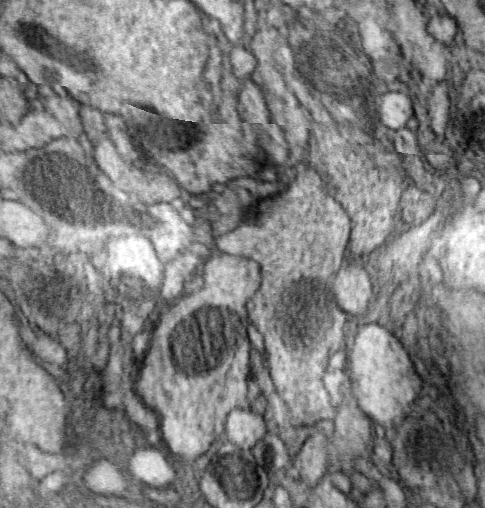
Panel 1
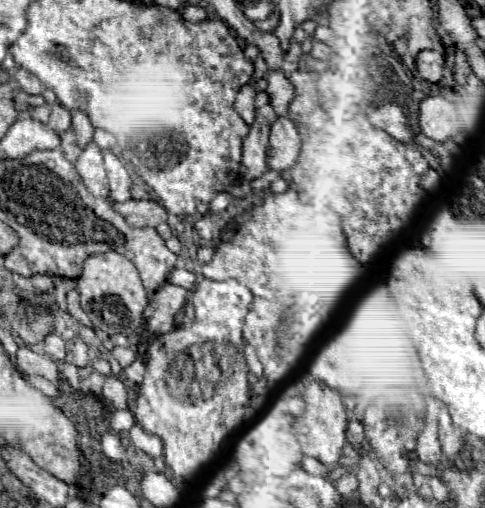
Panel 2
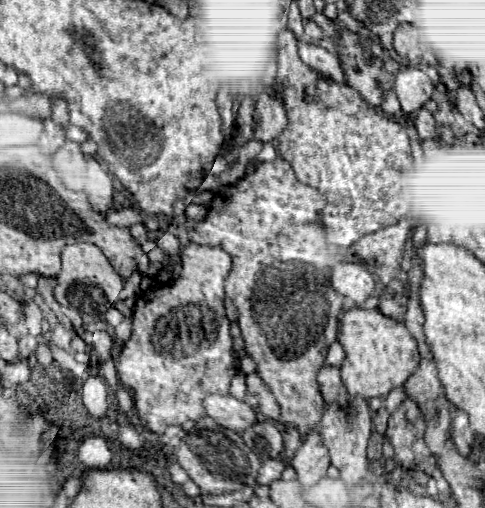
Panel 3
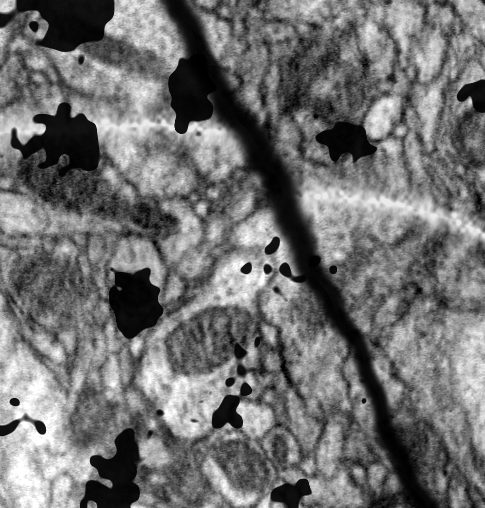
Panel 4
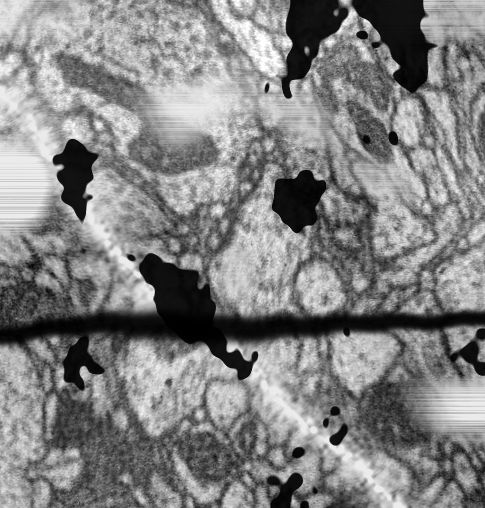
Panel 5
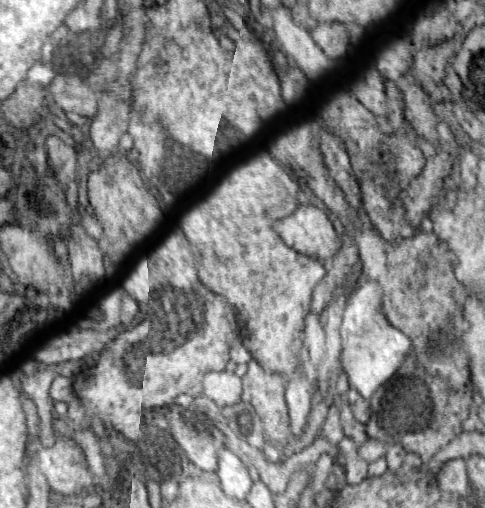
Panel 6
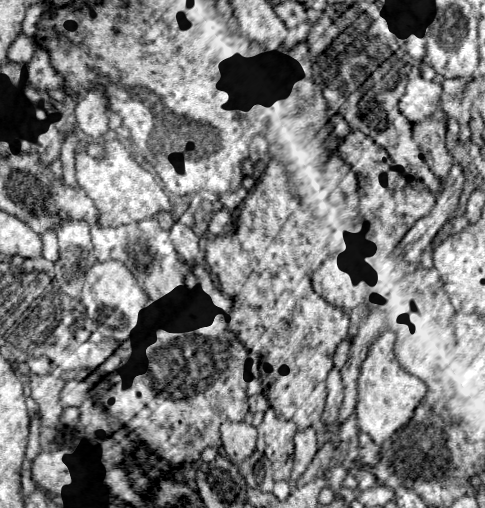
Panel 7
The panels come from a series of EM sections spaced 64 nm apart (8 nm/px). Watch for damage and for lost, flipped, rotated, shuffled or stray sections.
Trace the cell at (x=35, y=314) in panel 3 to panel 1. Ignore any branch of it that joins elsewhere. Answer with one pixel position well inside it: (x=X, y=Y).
(x=70, y=338)

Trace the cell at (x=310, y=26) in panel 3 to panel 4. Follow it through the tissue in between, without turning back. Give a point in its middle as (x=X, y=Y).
(x=271, y=86)

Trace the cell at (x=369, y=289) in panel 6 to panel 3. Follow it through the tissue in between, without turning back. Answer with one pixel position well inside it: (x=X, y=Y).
(x=381, y=355)

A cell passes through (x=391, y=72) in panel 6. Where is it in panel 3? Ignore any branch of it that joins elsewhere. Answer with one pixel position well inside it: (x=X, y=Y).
(x=413, y=86)

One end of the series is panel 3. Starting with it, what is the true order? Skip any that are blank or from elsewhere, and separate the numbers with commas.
3, 2, 1, 4, 5, 7, 6

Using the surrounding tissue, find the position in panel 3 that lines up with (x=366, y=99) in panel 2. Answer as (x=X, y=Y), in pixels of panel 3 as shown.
(x=352, y=74)

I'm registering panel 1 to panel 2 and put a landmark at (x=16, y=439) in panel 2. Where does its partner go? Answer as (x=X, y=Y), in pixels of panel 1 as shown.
(x=8, y=415)

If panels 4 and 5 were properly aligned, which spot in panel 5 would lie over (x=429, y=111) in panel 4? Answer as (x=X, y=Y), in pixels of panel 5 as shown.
(x=447, y=119)

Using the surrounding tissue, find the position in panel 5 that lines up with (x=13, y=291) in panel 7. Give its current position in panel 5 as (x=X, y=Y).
(x=28, y=312)

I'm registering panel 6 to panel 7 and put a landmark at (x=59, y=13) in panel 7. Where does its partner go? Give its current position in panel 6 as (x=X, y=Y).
(x=76, y=41)

